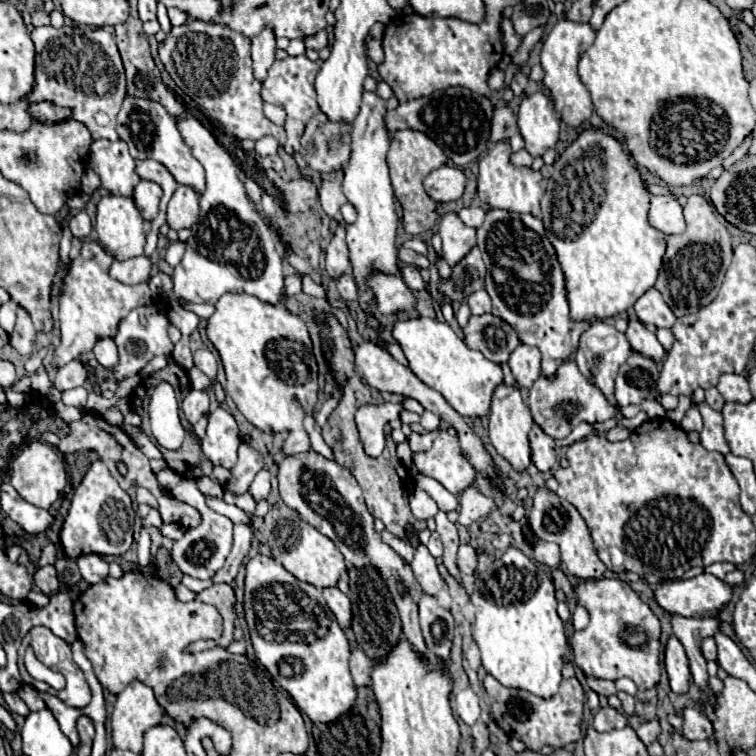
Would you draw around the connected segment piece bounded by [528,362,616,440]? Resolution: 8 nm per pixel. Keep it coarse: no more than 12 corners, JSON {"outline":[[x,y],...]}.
{"outline":[[574,362],[538,378],[528,406],[554,440],[614,418],[612,402]]}

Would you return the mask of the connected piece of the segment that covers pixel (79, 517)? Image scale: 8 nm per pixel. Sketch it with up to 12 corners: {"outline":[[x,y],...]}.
{"outline":[[104,462],[74,490],[60,532],[70,558],[120,556],[134,510]]}

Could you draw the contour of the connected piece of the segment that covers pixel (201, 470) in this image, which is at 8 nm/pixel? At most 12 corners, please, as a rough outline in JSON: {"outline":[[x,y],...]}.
{"outline":[[184,442],[178,450],[162,448],[164,460],[178,474],[192,478],[210,474],[212,464],[198,444]]}

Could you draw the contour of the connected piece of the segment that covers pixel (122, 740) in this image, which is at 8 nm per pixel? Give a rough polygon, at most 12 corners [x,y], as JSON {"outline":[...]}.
{"outline":[[140,680],[116,696],[114,746],[140,754],[164,710]]}

